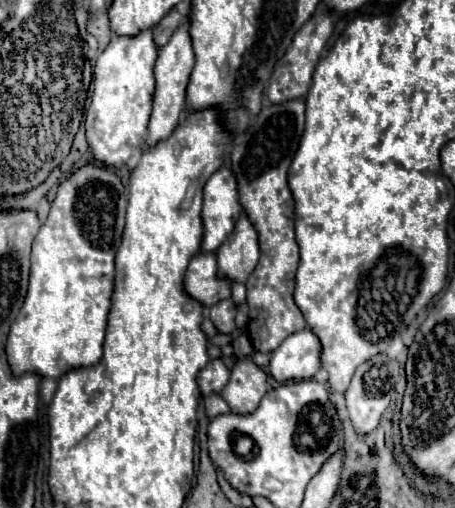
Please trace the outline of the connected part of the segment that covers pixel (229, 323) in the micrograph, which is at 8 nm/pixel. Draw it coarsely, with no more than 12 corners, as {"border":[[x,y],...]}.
{"border":[[231,299],[211,307],[215,329],[229,335],[235,329],[235,305]]}

